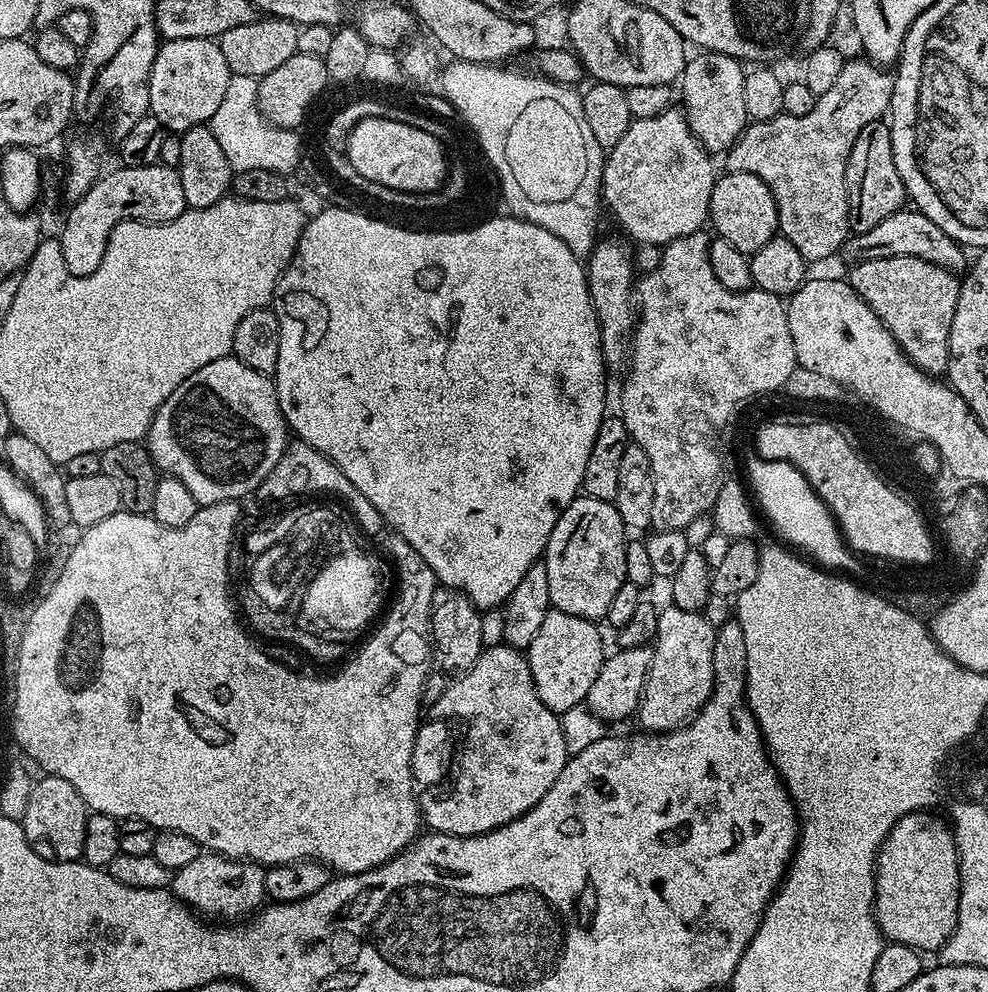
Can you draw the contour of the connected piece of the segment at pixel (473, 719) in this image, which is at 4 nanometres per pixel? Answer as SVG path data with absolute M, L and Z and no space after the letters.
M500 643L493 648L485 648L480 653L478 662L474 662L474 666L470 670L466 670L461 676L455 677L451 682L453 684L433 702L431 715L435 719L447 722L457 733L460 731L464 737L458 740L458 747L455 749L454 759L447 777L440 784L425 787L419 793L420 819L434 832L454 834L455 836L477 836L478 834L486 834L487 832L494 831L496 828L506 826L511 820L517 820L519 816L530 811L542 798L542 794L546 794L546 790L550 790L550 786L554 786L554 782L558 782L569 755L566 750L566 738L562 738L562 726L560 725L559 715L550 711L546 706L546 702L542 702L542 698L538 698L538 690L534 686L534 674L530 674L527 655L521 649L514 648L511 644L505 643Z

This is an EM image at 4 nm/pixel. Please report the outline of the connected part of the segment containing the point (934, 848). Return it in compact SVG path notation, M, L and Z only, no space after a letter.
M931 811L911 812L898 820L876 854L876 925L885 941L905 944L921 953L935 953L943 948L958 922L960 897L960 863L955 831L944 820L931 816Z

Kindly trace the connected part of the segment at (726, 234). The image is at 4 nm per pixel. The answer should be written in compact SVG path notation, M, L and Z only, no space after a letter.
M725 171L710 194L710 224L716 227L715 235L730 242L734 250L751 254L762 250L778 232L778 210L770 186L754 174Z

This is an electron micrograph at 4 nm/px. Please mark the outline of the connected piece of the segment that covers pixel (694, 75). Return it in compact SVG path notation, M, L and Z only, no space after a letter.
M701 51L696 55L700 56L693 60L691 57L685 63L684 74L678 81L678 96L684 99L682 111L700 145L709 153L724 154L734 146L736 139L750 123L742 95L746 68L741 61L726 54Z

